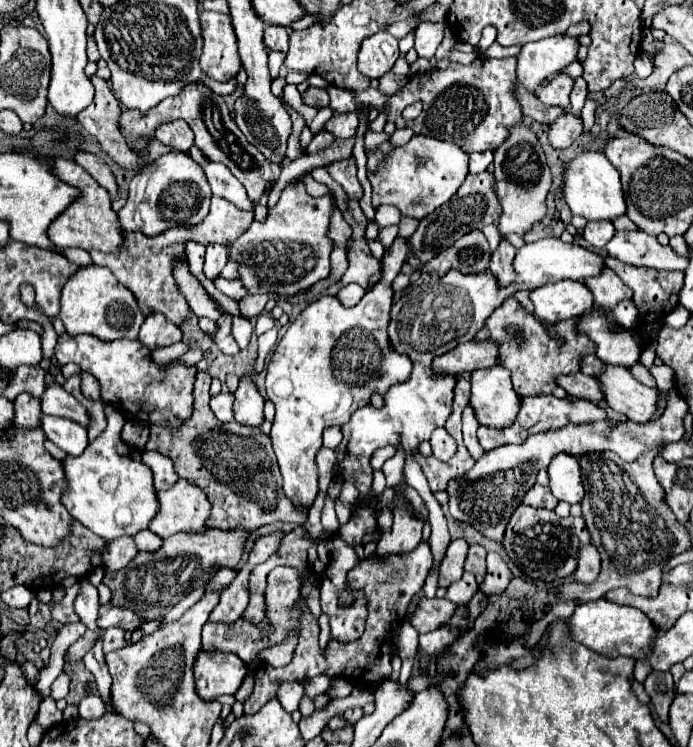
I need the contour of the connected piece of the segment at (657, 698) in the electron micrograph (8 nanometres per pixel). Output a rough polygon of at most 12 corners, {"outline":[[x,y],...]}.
{"outline":[[652,672],[644,688],[654,712],[668,724],[674,700],[670,672]]}

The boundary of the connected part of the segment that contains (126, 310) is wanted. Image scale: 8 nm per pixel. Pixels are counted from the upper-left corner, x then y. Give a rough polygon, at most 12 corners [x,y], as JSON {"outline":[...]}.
{"outline":[[86,266],[62,290],[70,336],[138,338],[134,294]]}

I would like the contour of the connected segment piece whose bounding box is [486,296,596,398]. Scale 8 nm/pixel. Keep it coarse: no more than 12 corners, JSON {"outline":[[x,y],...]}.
{"outline":[[508,298],[486,322],[504,346],[514,392],[550,394],[556,376],[596,352],[556,322],[564,342]]}

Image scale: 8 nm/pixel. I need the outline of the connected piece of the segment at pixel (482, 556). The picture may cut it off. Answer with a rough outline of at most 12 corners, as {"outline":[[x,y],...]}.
{"outline":[[472,544],[464,570],[482,584],[486,576],[486,550]]}

